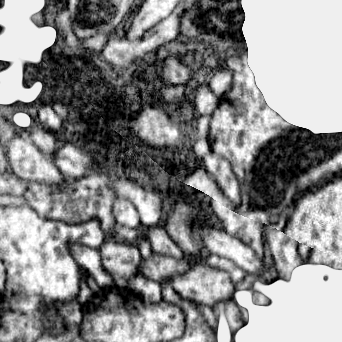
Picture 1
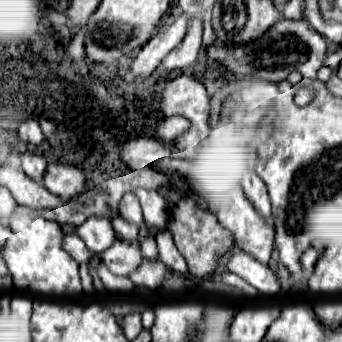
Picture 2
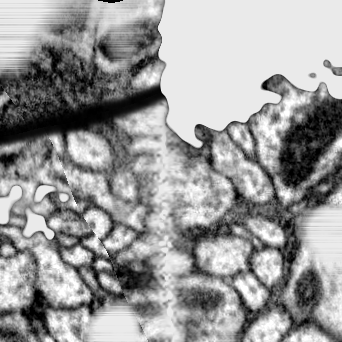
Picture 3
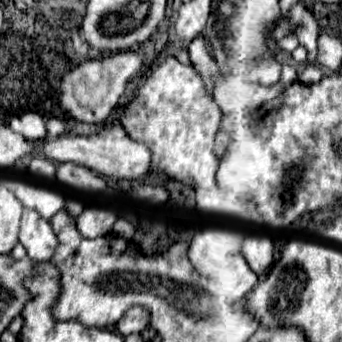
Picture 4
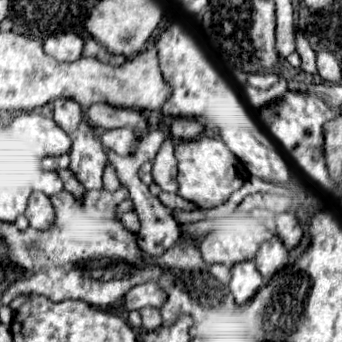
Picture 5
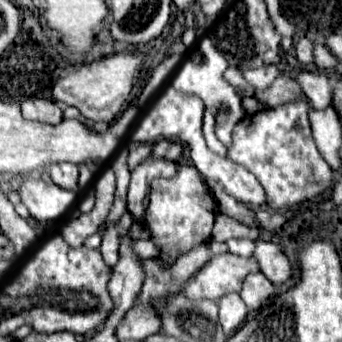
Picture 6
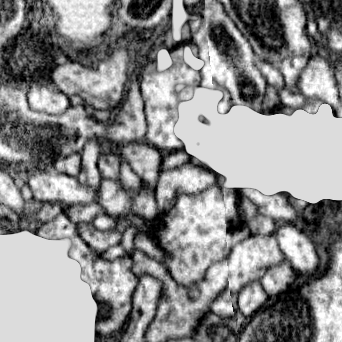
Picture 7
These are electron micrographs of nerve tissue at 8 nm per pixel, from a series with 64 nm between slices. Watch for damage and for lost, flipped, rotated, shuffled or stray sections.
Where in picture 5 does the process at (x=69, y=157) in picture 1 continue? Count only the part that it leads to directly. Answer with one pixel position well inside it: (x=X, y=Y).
(x=102, y=116)

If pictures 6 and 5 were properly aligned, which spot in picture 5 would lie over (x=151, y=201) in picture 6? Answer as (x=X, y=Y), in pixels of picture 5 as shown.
(x=178, y=171)

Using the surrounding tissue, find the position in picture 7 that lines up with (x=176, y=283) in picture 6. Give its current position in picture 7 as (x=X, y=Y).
(x=199, y=292)

